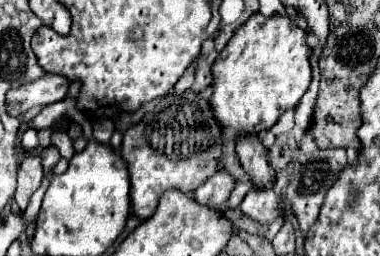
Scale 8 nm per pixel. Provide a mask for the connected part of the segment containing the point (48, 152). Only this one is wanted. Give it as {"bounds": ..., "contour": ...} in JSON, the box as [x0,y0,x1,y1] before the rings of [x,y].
{"bounds":[43,147,61,173],"contour":[[[47,147],[45,151],[43,151],[43,169],[45,169],[45,173],[57,163],[61,159],[61,155],[59,155],[59,151],[57,151],[57,147]]]}

